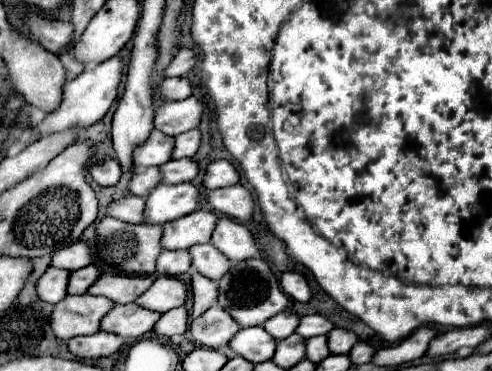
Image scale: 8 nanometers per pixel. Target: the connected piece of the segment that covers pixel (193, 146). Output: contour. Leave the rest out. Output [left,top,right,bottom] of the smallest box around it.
[172,129,202,159]

